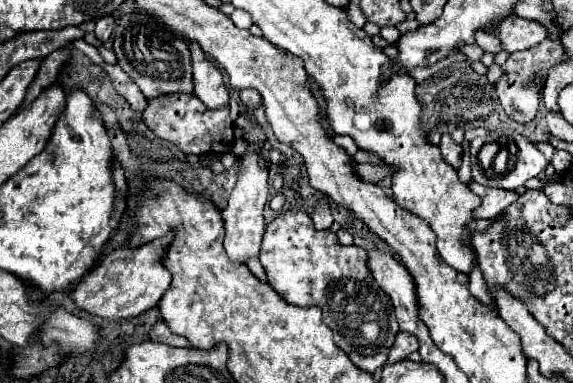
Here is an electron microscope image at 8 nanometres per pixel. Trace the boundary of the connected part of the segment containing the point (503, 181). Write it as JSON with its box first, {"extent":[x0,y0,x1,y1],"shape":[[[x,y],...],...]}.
{"extent":[470,134,546,190],"shape":[[[514,134],[512,136],[516,148],[518,148],[518,154],[516,154],[516,162],[510,170],[506,170],[502,176],[498,178],[490,178],[484,174],[480,162],[478,162],[478,152],[480,152],[480,138],[472,140],[472,148],[470,148],[470,154],[472,154],[472,178],[474,182],[482,184],[482,186],[490,186],[490,188],[504,188],[504,190],[516,190],[520,186],[524,186],[526,180],[530,178],[536,178],[540,172],[544,172],[546,168],[546,158],[540,150],[534,148],[534,144],[522,136],[522,134]]]}

